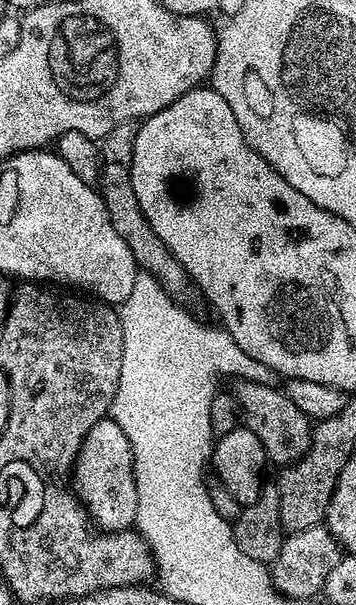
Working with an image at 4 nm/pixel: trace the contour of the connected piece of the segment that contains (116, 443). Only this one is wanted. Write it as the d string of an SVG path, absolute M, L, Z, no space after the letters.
M112 418L96 422L88 430L74 461L72 491L90 513L91 520L103 532L125 532L136 524L138 495L134 477L134 455L128 442L128 434L120 430Z

